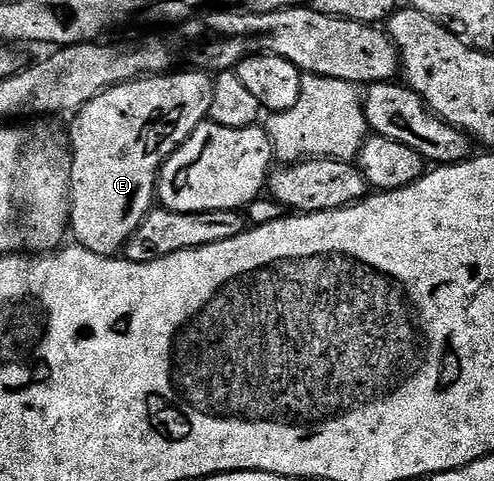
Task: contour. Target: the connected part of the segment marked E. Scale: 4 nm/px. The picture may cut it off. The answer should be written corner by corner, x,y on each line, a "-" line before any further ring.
174,70
162,72
160,76
142,76
140,80
129,80
126,84
116,84
97,96
91,98
72,117
73,129
67,135
67,144
71,149
69,161
69,228
71,236
75,239
76,247
91,250
91,254
116,257
124,249
131,234
143,222
143,218
154,207
155,193
157,190
157,178
161,175
161,165
165,159
176,150
182,142
190,136
199,125
206,123
209,107
211,106
211,94
213,93
213,76
204,70

